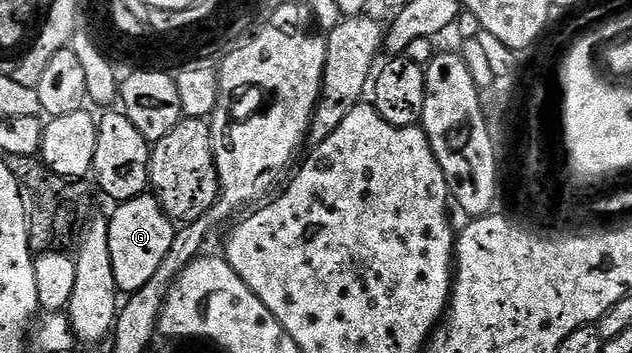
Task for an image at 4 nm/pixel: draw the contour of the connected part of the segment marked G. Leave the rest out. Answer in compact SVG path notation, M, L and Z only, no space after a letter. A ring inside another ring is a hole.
M142 194L134 200L122 200L108 217L111 265L114 278L122 293L132 294L147 285L171 250L175 233L174 221L165 215L161 203L152 194Z

